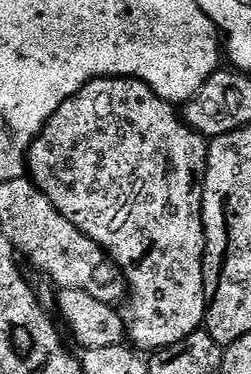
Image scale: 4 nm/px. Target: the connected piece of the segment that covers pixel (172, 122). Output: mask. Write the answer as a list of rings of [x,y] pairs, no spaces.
[[[97,77],[89,81],[79,92],[71,95],[55,115],[45,124],[45,130],[33,141],[27,158],[27,169],[33,182],[44,191],[55,203],[55,207],[65,217],[75,223],[95,243],[105,248],[106,253],[117,262],[127,282],[127,333],[132,344],[138,350],[149,349],[156,351],[165,349],[171,343],[179,343],[187,335],[198,332],[205,319],[205,228],[201,218],[201,204],[203,203],[203,187],[205,186],[205,172],[207,171],[207,155],[209,141],[194,126],[184,120],[178,106],[172,101],[165,101],[145,81],[138,81],[136,77]]]

